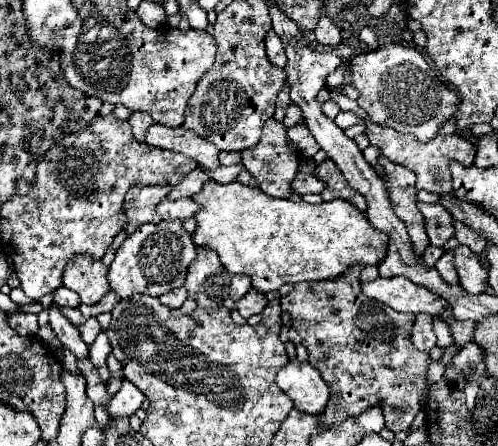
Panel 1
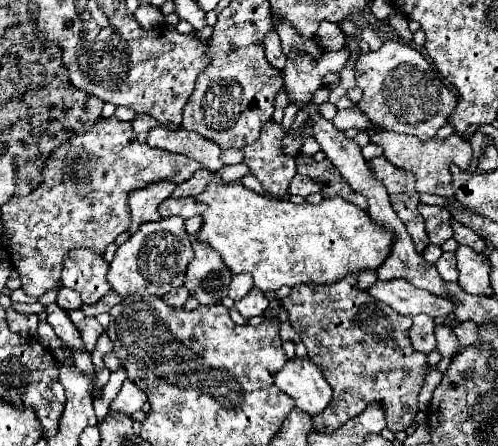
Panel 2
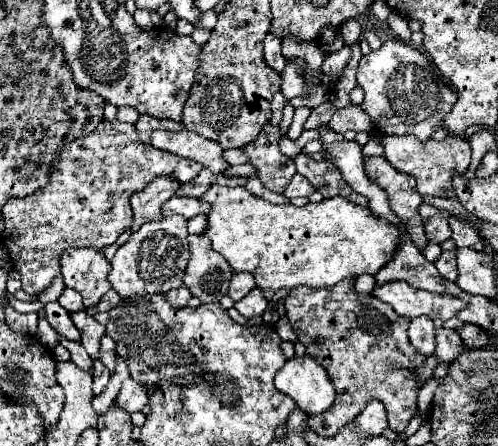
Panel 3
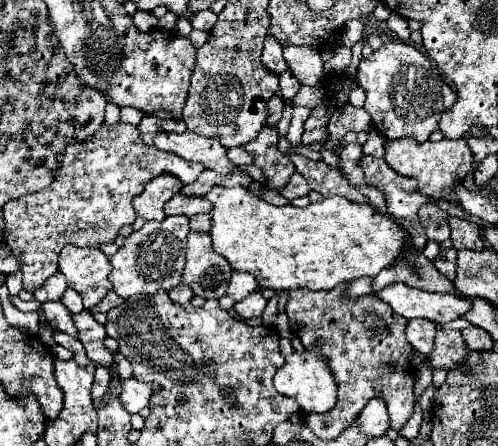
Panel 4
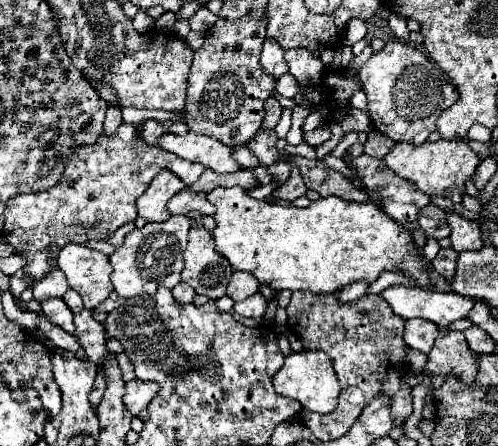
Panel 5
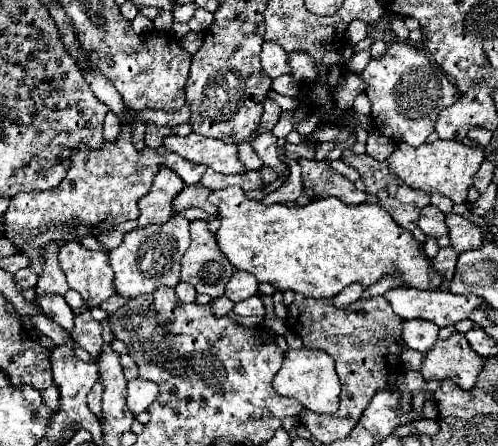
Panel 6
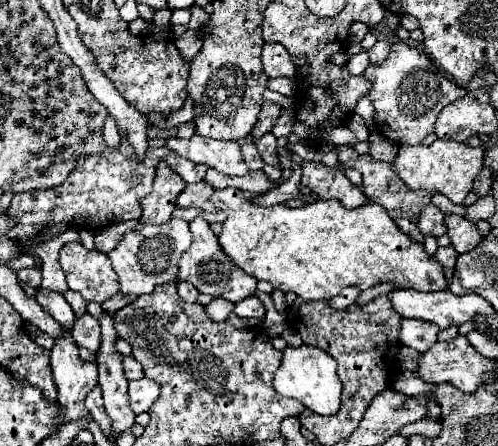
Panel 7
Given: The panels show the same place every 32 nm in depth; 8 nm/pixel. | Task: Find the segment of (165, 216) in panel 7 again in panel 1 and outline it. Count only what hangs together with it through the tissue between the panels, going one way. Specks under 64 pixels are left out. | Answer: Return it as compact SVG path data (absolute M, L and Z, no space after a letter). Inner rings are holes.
M134 186L128 190L124 198L124 214L126 214L126 234L132 234L142 224L156 224L160 216L156 214L156 204L162 202L172 186Z

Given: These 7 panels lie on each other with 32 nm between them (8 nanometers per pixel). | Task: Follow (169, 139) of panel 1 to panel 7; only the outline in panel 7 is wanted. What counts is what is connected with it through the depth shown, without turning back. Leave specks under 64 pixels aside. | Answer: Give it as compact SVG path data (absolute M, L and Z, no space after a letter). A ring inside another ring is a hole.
M194 134L192 138L170 138L166 142L166 148L184 156L190 162L206 164L222 174L244 176L250 172L242 160L238 142L214 140Z

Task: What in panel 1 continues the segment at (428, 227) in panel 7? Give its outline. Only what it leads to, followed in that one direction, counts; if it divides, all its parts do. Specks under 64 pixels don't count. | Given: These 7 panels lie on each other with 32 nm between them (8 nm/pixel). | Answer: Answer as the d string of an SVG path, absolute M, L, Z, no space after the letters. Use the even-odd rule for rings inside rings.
M420 204L420 212L426 220L426 234L432 246L442 248L454 236L454 218L442 204Z

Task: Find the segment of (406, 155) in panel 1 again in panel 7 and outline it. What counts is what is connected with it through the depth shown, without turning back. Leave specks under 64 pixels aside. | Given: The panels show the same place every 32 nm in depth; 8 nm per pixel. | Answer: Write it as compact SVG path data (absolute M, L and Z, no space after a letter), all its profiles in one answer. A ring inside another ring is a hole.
M434 140L430 146L408 146L402 144L398 148L398 154L392 162L392 170L414 190L426 190L430 194L440 192L446 198L450 198L454 204L462 204L468 192L472 190L472 182L476 174L482 168L482 146L468 146L462 142L446 142L446 140Z

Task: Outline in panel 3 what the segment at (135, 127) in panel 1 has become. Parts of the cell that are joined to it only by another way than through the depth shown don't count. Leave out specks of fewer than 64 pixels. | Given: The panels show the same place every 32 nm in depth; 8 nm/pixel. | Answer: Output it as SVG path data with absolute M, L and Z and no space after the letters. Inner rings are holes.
M140 114L138 122L136 122L134 126L136 126L138 138L140 138L142 142L146 142L146 144L148 144L148 140L150 140L152 130L156 130L156 128L164 128L164 130L176 130L176 132L184 128L182 124L176 124L176 122L162 122L162 120L156 120L156 118L148 116L148 114Z

